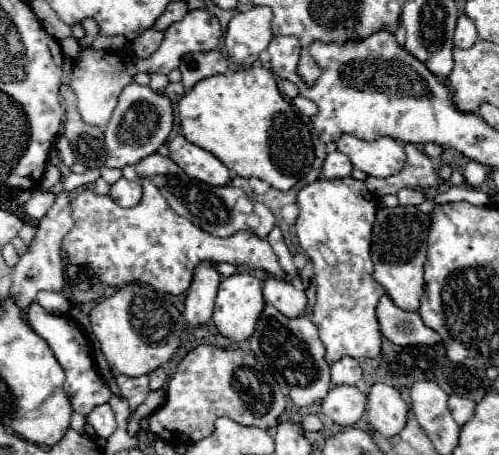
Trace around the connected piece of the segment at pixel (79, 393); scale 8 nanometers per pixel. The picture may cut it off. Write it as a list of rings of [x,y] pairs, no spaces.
[[[31,304],[29,306],[29,324],[31,328],[43,336],[43,340],[47,340],[53,356],[57,358],[57,362],[61,364],[61,368],[65,370],[65,394],[71,398],[71,406],[75,412],[81,412],[83,416],[87,416],[87,412],[91,412],[91,408],[105,404],[111,398],[111,390],[107,388],[107,384],[103,382],[101,374],[95,368],[95,362],[91,358],[91,348],[89,348],[89,340],[83,334],[81,326],[69,318],[69,316],[55,316],[45,312],[39,304]]]

